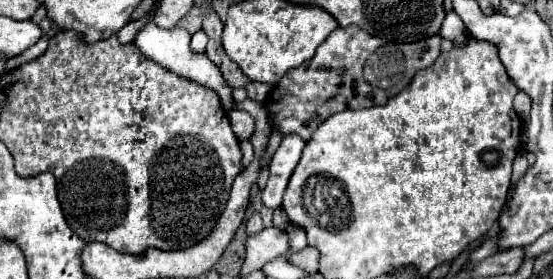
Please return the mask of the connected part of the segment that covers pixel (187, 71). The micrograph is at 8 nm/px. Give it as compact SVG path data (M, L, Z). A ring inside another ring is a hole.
M151 22L137 33L135 37L135 45L141 49L141 53L145 53L147 57L151 57L153 61L157 61L159 65L187 77L187 79L193 79L197 81L199 85L205 85L209 89L213 89L219 97L221 97L221 105L225 111L231 111L233 109L233 95L231 95L231 87L225 83L223 75L219 73L219 69L215 65L211 65L211 61L205 57L205 55L197 55L191 51L189 47L191 43L191 35L186 30L179 26L173 29L161 29Z

